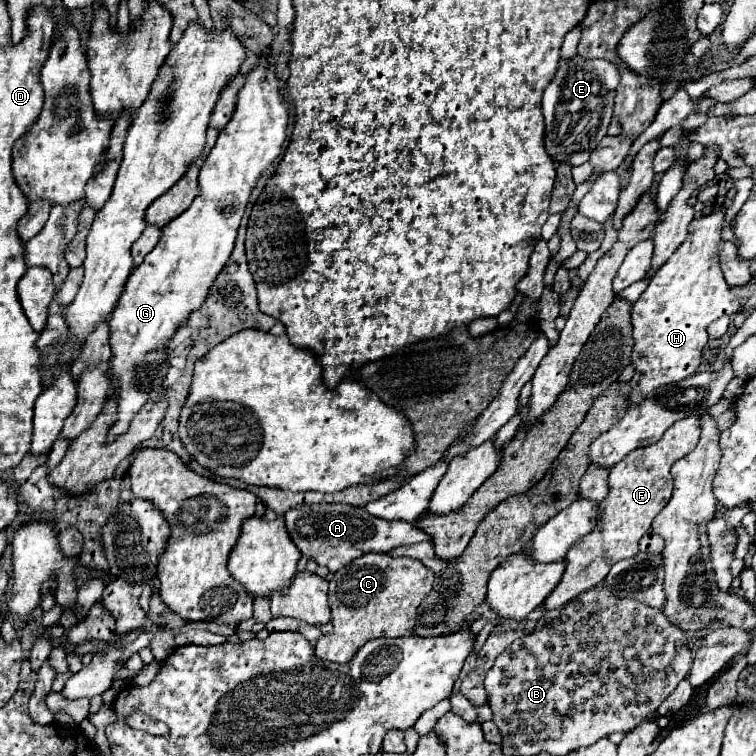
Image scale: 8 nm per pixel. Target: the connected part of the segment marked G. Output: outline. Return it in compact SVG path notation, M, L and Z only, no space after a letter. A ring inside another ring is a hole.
M266 48L260 54L260 62L258 66L246 76L246 84L240 88L238 98L236 98L236 110L232 114L232 120L220 130L218 140L214 144L214 148L210 150L210 154L206 156L202 168L200 168L200 176L198 176L198 186L200 186L200 194L194 198L194 204L184 210L180 216L176 216L174 220L170 220L164 228L162 228L162 236L158 240L158 244L154 246L154 250L144 258L144 262L130 274L126 288L118 300L118 306L112 312L110 318L110 346L112 346L112 368L108 372L108 378L112 382L112 388L116 392L116 402L118 402L118 422L112 426L108 438L116 438L120 434L124 434L128 430L130 420L138 414L138 410L144 406L144 402L148 400L146 392L140 392L134 386L134 374L136 374L136 364L140 360L144 360L144 356L154 350L156 346L166 344L176 328L190 316L192 310L196 310L212 282L216 280L216 276L220 274L222 266L226 264L228 256L232 254L234 248L234 240L236 240L236 232L240 226L240 218L244 214L248 196L254 188L254 182L260 178L260 174L280 156L282 152L282 144L286 138L286 126L288 126L288 106L282 100L280 90L280 78L278 78L278 62L270 64L268 62L268 54L270 48Z

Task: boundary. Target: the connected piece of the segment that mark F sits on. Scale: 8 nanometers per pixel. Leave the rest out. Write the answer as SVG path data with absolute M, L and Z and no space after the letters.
M688 416L684 420L678 420L672 428L668 428L656 444L630 452L620 464L616 464L610 470L610 494L600 502L600 516L596 528L568 550L566 572L560 584L546 596L542 604L544 610L562 608L580 592L598 586L616 562L638 554L640 538L648 532L656 514L670 502L674 490L670 474L672 464L682 456L690 454L696 448L698 438L698 418Z

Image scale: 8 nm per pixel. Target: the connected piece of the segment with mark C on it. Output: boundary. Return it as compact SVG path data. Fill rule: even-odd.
M364 554L330 578L328 604L334 630L316 642L316 656L322 660L346 664L358 648L374 638L400 638L414 632L416 608L428 596L434 584L434 572L420 560L394 558L388 554Z

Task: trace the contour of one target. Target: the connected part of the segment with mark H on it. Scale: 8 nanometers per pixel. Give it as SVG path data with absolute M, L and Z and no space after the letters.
M714 208L710 214L690 222L686 240L672 258L656 272L636 304L632 304L632 364L636 368L630 380L630 406L640 404L648 392L662 384L674 384L692 376L702 360L702 348L708 342L706 326L724 314L742 310L742 304L730 292L720 268L720 244L726 208Z

